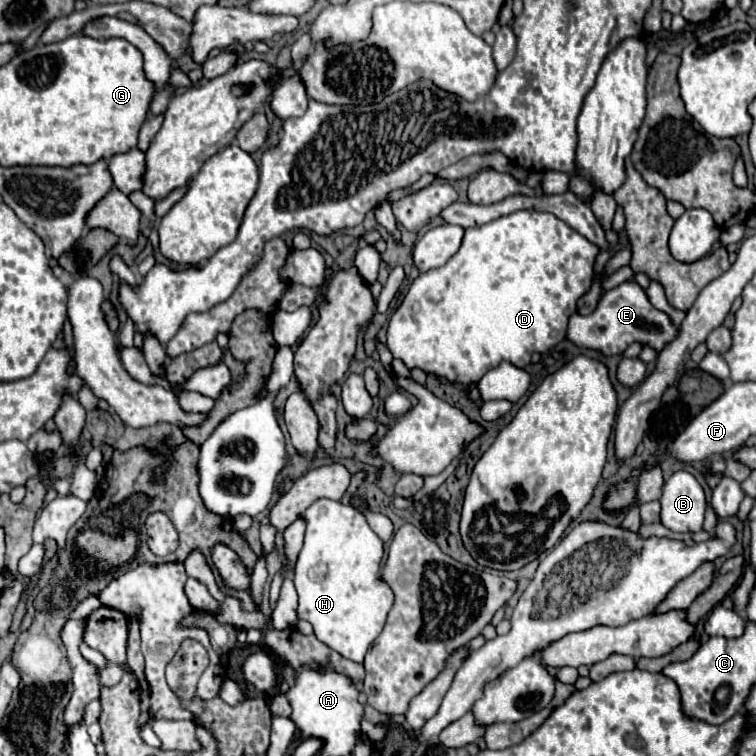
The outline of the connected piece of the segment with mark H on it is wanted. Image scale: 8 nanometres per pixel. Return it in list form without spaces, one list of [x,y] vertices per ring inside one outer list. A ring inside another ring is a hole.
[[[317,500],[301,516],[307,520],[307,534],[293,578],[299,594],[297,616],[313,624],[321,642],[361,664],[393,606],[393,592],[379,578],[383,542],[359,510],[341,502]]]

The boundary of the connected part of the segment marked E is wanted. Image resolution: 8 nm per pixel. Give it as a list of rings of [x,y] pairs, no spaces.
[[[631,280],[631,282],[619,284],[613,290],[607,290],[599,298],[599,304],[591,314],[587,316],[573,314],[569,320],[567,338],[577,346],[599,350],[605,356],[611,356],[611,354],[625,352],[625,348],[633,342],[643,342],[659,352],[665,344],[669,344],[677,336],[677,332],[679,330],[671,322],[671,318],[665,312],[659,312],[657,308],[653,308],[645,290]]]

